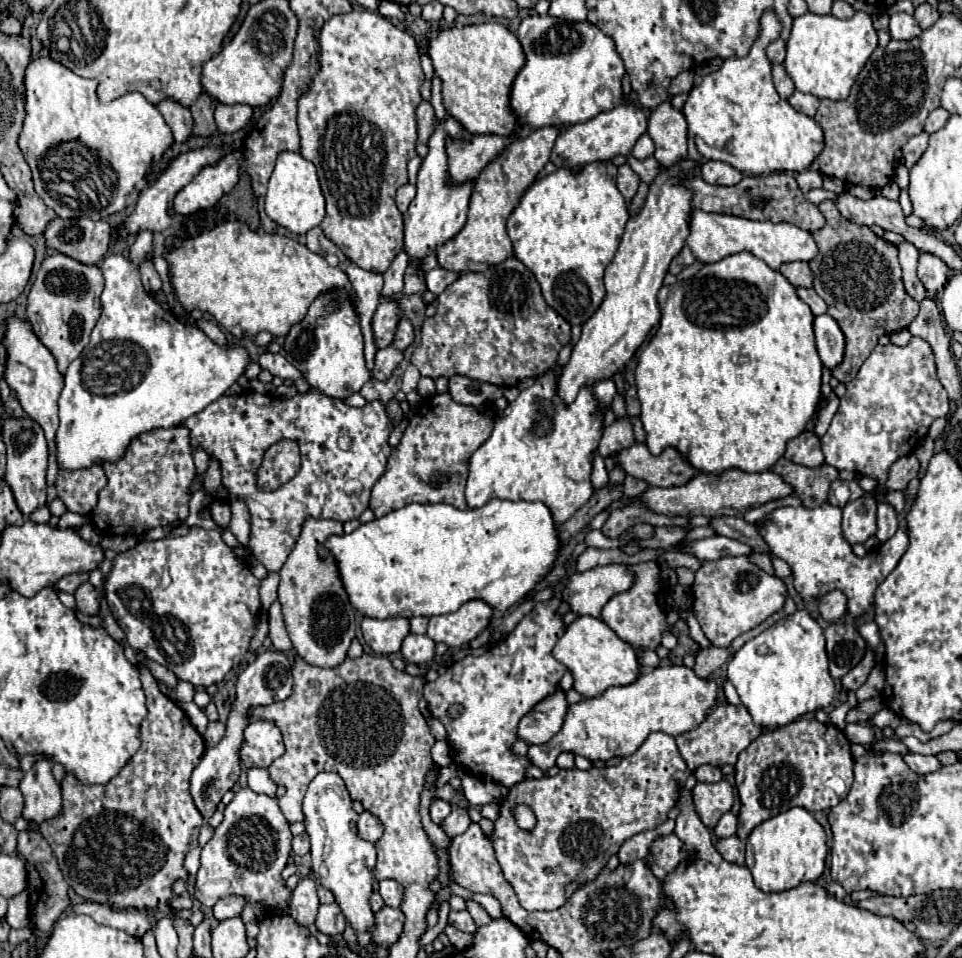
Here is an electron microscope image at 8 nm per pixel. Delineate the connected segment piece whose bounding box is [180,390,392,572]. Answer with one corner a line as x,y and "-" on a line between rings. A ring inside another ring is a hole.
308,390
306,394
296,394
294,398
276,398
266,396
258,392
240,394
240,396
222,396
210,406
206,406
200,414
190,416
180,426
186,426
190,430
190,446
192,450
202,448
212,460
220,462
222,470
222,486
228,490
226,502
232,504
236,500
244,500
250,512
250,550
254,558
268,570
278,572
282,564
286,562
290,550
294,548
294,542
300,534
300,526
304,518
328,518
338,522
350,522
354,518
360,518
360,514
368,508
370,490
374,482
382,476
386,468
386,460
390,456
388,436
392,432
392,424
386,416
386,408
380,400
368,402
364,408
352,408
342,400
328,398
316,390
-
282,438
294,440
300,448
302,464
298,474
286,482
284,486
276,490
262,490
258,486
258,468
262,464
262,458
266,450
280,442

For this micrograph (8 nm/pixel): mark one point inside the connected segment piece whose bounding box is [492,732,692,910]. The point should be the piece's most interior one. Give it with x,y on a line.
583,816

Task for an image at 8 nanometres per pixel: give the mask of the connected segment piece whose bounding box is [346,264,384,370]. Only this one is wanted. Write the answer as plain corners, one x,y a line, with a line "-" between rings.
350,264
346,270
356,296
358,296
358,304
356,304
356,314
360,318
360,328
362,328
362,336
364,336
364,354
366,354
366,368
374,370
374,354
376,354
376,344
372,338
372,316
376,312
376,306
380,302
380,290
384,284
382,274
374,274
370,270
362,270
356,264

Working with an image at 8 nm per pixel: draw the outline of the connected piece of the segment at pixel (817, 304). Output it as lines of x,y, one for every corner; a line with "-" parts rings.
798,288
798,296
800,296
800,300
804,300
810,306
810,310
812,310
814,316
824,314
828,310
826,302
812,288

